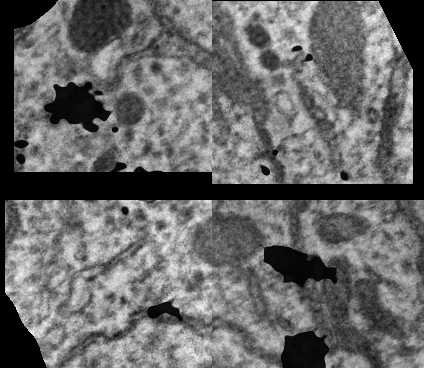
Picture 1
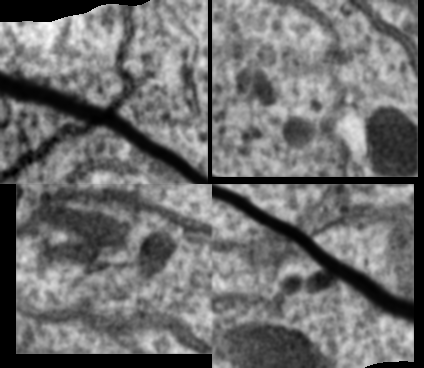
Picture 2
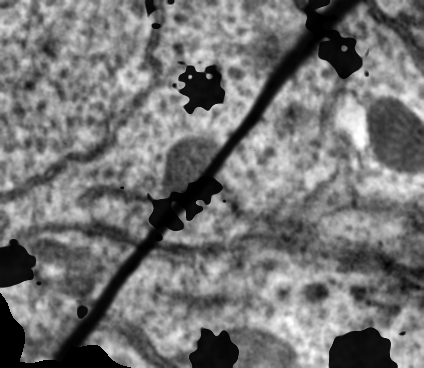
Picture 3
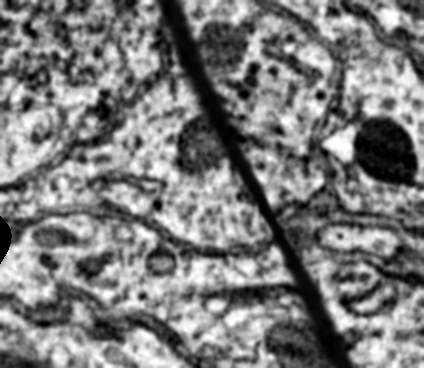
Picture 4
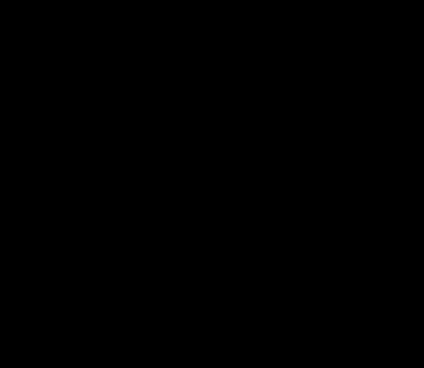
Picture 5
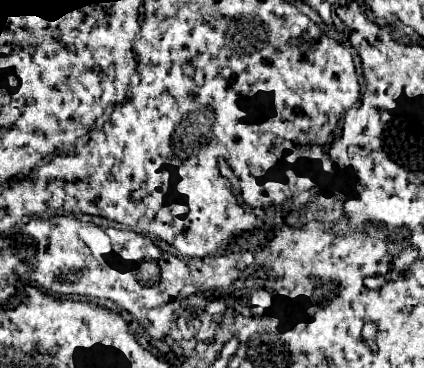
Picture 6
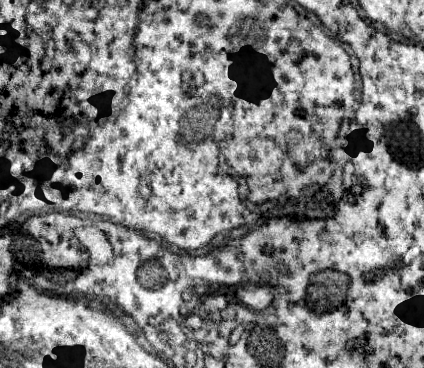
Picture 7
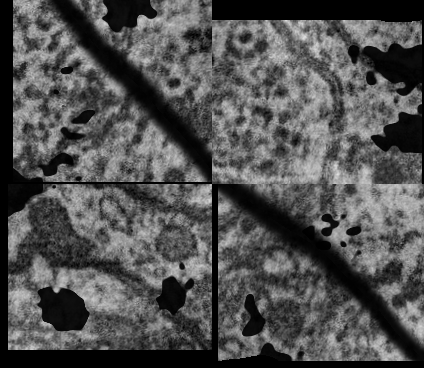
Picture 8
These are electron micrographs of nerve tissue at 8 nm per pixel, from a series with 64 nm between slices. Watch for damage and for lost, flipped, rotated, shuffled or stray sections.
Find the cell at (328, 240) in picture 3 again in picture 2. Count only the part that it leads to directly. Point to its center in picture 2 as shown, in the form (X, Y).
(386, 251)

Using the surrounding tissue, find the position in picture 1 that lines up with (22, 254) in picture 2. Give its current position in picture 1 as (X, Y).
(390, 346)

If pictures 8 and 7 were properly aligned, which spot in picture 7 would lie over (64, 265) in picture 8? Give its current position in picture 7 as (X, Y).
(45, 295)

